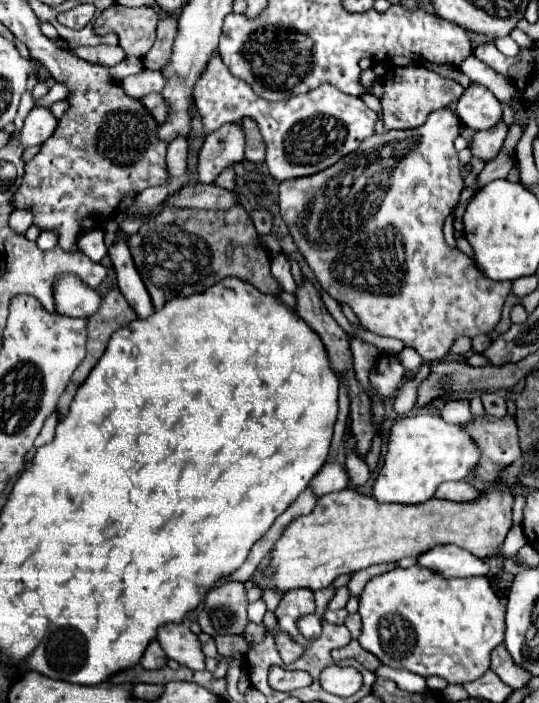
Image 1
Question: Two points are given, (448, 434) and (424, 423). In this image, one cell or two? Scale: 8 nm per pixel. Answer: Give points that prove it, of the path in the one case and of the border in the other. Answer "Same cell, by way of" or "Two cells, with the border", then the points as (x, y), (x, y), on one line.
Same cell, by way of (434, 436)

